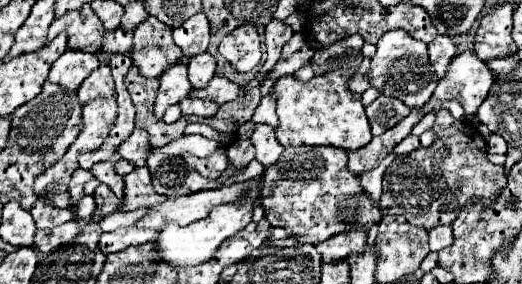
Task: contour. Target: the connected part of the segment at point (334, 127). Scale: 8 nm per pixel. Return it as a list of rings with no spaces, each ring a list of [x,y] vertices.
[[[344,54],[340,68],[328,70],[326,74],[318,74],[308,82],[300,82],[292,74],[276,78],[272,86],[278,114],[276,138],[284,148],[308,144],[308,146],[338,146],[344,150],[356,150],[372,140],[362,96],[354,94],[348,88],[348,80],[358,70],[362,58],[364,58],[362,54]]]

